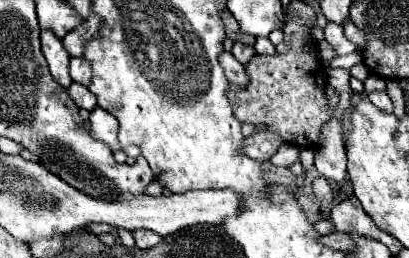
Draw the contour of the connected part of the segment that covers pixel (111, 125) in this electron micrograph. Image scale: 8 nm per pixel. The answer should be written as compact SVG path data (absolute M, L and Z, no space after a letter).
M95 107L95 109L91 111L89 121L91 121L91 137L93 137L93 139L99 139L99 141L107 143L107 145L111 147L111 151L121 149L121 145L119 145L119 141L117 141L119 123L117 123L117 119L115 119L111 113L107 113L107 111L101 109L101 107Z

